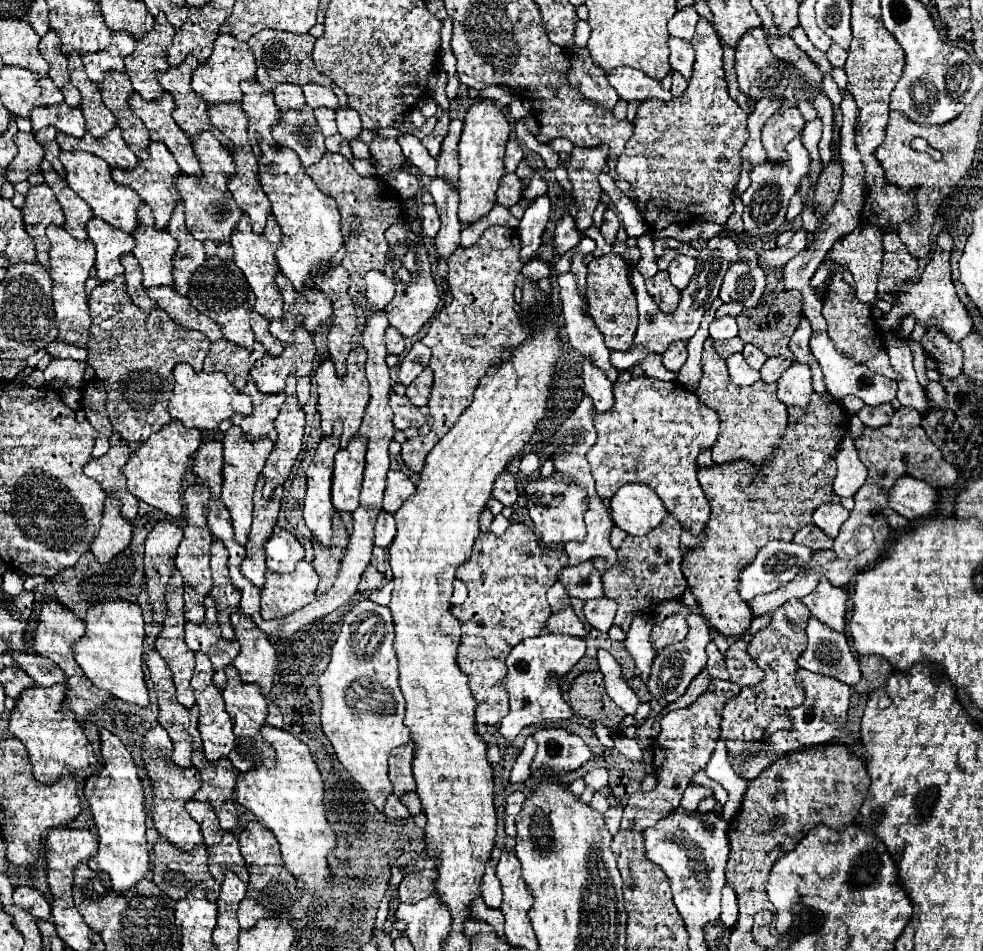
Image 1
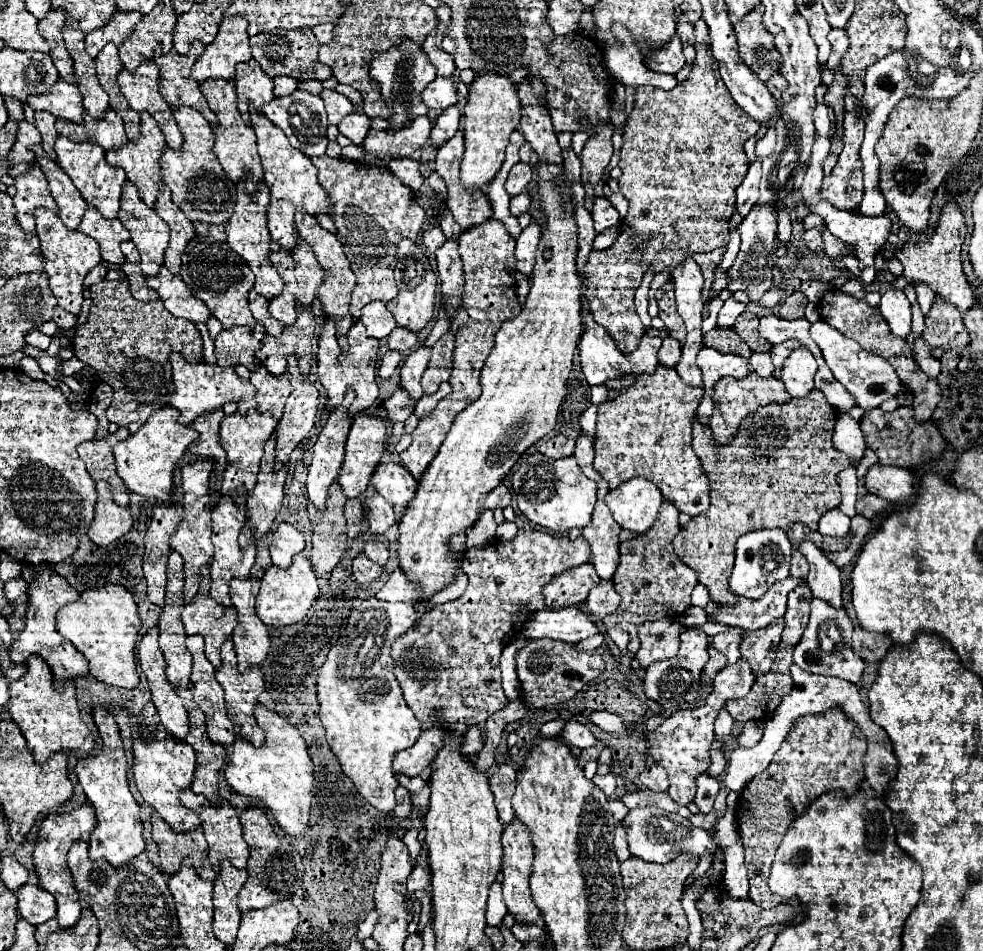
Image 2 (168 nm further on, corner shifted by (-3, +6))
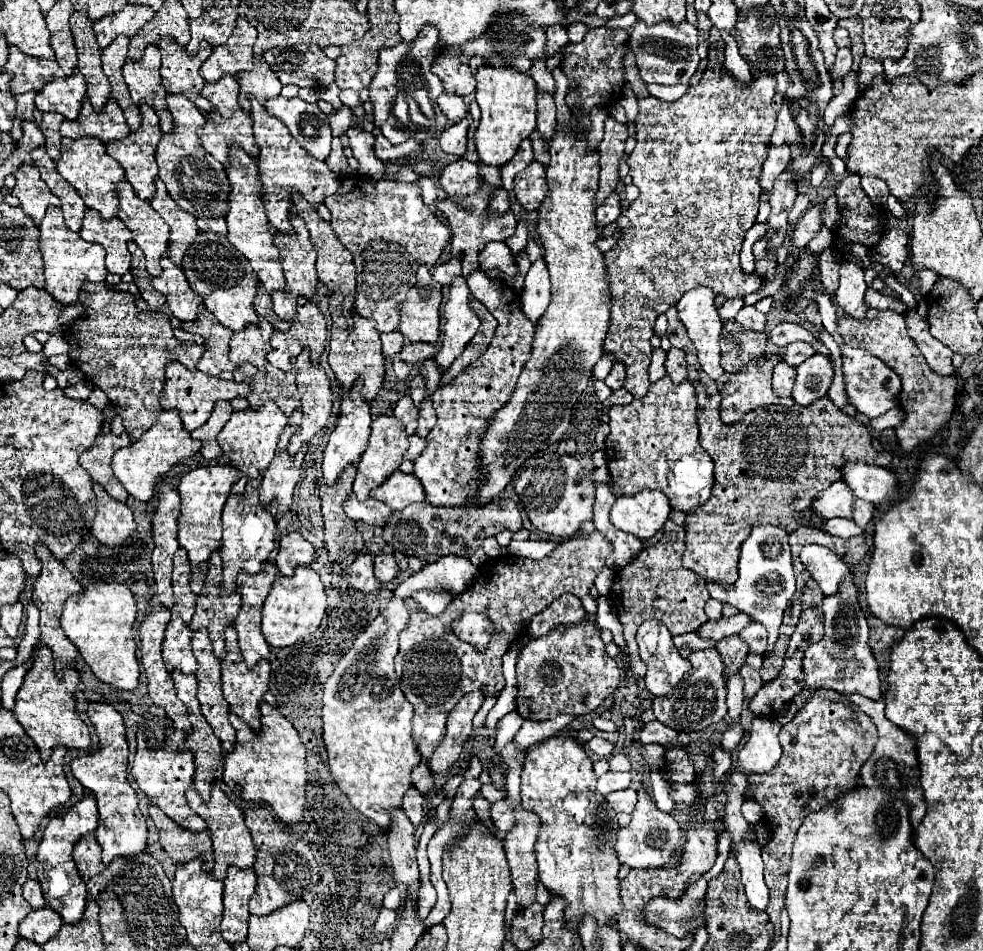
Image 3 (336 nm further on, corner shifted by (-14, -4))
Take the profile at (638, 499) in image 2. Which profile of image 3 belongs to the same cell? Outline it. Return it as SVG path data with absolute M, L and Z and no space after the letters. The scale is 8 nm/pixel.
M638 491L634 495L620 495L610 511L610 523L640 539L650 539L666 523L670 513L668 499L662 491Z

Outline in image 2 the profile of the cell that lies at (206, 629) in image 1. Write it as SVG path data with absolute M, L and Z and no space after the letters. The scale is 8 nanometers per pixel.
M203 567L199 587L199 591L203 593L199 593L191 603L185 605L181 619L187 635L203 635L205 655L213 667L219 667L221 665L219 649L225 641L231 639L237 613L235 609L223 609L221 605L215 605L215 601L209 595L209 589L211 589L209 567Z

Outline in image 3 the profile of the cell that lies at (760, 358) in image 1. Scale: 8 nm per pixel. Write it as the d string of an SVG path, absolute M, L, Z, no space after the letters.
M780 361L780 363L774 367L774 375L772 375L774 393L776 393L778 397L790 397L794 379L796 379L796 369L790 367L790 365L786 365L784 361Z

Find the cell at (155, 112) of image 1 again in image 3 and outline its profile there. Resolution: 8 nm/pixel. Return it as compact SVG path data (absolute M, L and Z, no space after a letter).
M148 45L140 61L126 59L124 69L122 69L124 81L128 85L130 97L134 103L146 101L154 111L158 113L160 119L160 129L164 133L170 133L174 123L166 107L166 89L160 79L160 51L156 45Z

